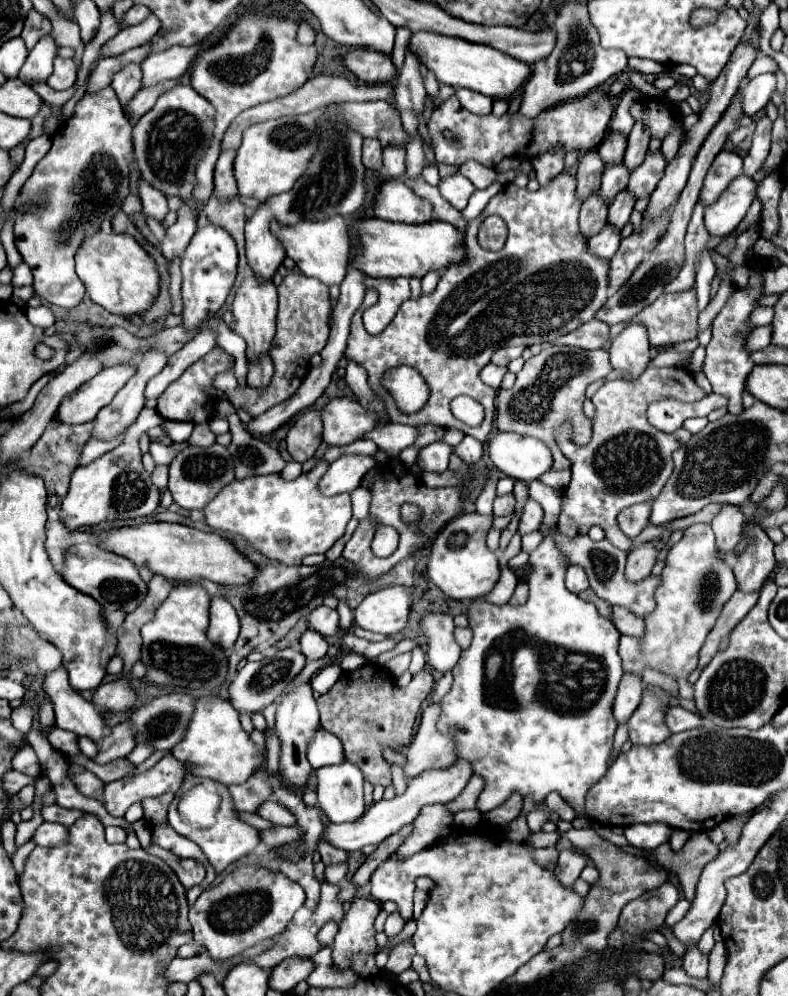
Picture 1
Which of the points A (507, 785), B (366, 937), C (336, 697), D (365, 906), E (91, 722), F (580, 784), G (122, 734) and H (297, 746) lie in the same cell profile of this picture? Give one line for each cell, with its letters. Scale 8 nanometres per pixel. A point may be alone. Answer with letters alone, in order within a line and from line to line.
A F
B D
C
E
G
H

